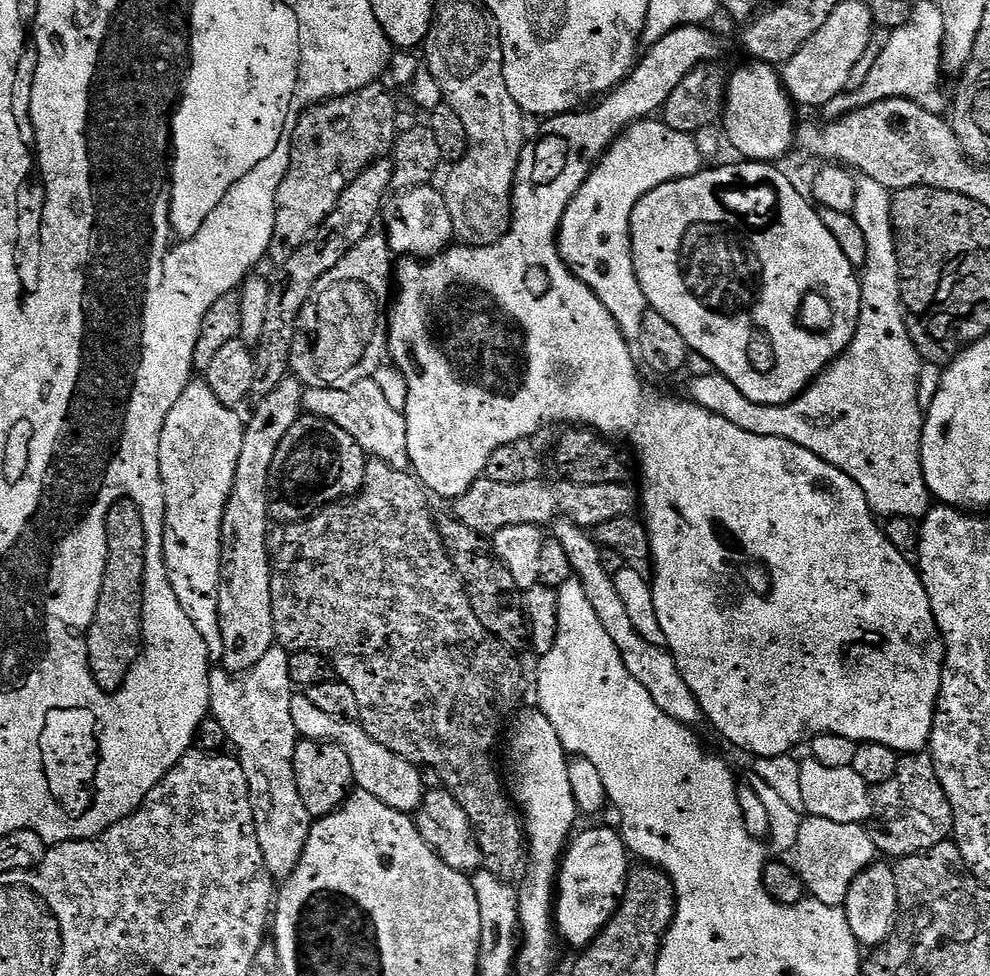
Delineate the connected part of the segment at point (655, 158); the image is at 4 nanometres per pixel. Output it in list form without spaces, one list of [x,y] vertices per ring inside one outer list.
[[[660,118],[638,120],[613,140],[562,218],[558,247],[565,264],[592,289],[629,338],[639,337],[646,311],[632,261],[630,225],[634,206],[643,193],[681,176],[698,174],[705,164],[689,133],[666,126]]]

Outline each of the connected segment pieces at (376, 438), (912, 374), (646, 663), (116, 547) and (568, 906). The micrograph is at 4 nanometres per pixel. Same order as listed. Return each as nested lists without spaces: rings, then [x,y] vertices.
[[[372,378],[354,382],[349,388],[305,387],[303,411],[334,422],[334,426],[342,426],[342,430],[346,430],[346,434],[350,434],[369,457],[386,462],[394,470],[409,471],[406,418],[403,411],[390,406],[381,387]]]
[[[861,175],[856,182],[856,197],[854,198],[854,210],[850,214],[854,217],[854,219],[858,222],[858,226],[862,226],[862,238],[866,242],[866,262],[864,263],[864,267],[862,269],[862,275],[860,276],[860,317],[858,318],[858,322],[856,323],[856,333],[854,334],[854,338],[850,342],[850,346],[846,351],[839,356],[836,360],[833,360],[831,364],[828,365],[827,368],[824,369],[823,372],[820,373],[819,376],[816,377],[815,380],[812,381],[811,384],[808,385],[808,389],[805,392],[800,393],[799,396],[796,397],[795,400],[791,400],[789,404],[779,404],[778,406],[768,406],[766,404],[759,404],[758,402],[750,402],[750,398],[746,398],[741,394],[739,390],[734,386],[734,382],[730,382],[726,379],[725,376],[721,376],[719,372],[715,370],[708,370],[708,373],[705,376],[696,376],[692,380],[692,392],[690,392],[691,399],[696,401],[696,404],[702,406],[706,410],[710,410],[714,414],[718,414],[722,418],[726,418],[727,420],[732,420],[734,422],[734,426],[742,426],[742,430],[746,430],[750,434],[762,434],[763,436],[777,436],[778,438],[786,438],[790,442],[794,442],[798,446],[806,446],[806,450],[810,450],[814,454],[818,454],[818,458],[822,458],[826,462],[830,462],[830,466],[834,466],[838,470],[842,470],[846,474],[850,474],[850,478],[854,478],[854,482],[858,482],[858,486],[862,486],[862,490],[866,494],[866,502],[870,507],[872,507],[873,513],[877,517],[887,518],[890,516],[910,516],[913,518],[923,518],[924,515],[928,513],[930,507],[930,493],[928,487],[926,486],[926,478],[922,474],[922,458],[920,457],[920,443],[922,442],[922,430],[924,429],[924,417],[926,415],[925,409],[922,407],[922,400],[920,404],[920,367],[922,367],[922,361],[920,358],[920,352],[914,346],[914,342],[910,338],[910,334],[908,333],[908,318],[904,310],[904,300],[900,296],[900,267],[898,266],[898,254],[896,253],[896,235],[894,234],[894,230],[892,229],[892,197],[893,193],[886,186],[882,186],[882,182],[876,182],[874,178],[870,178],[869,176]]]
[[[561,519],[553,523],[550,531],[552,531],[550,532],[551,539],[562,542],[562,550],[566,550],[566,554],[570,557],[570,566],[575,579],[582,582],[582,590],[586,590],[586,598],[590,601],[590,606],[594,606],[594,614],[598,614],[598,622],[602,622],[606,634],[610,634],[611,640],[614,641],[614,646],[618,646],[618,654],[626,670],[630,670],[630,674],[638,678],[638,682],[642,682],[646,690],[650,690],[650,698],[654,698],[658,708],[667,716],[674,718],[679,724],[703,725],[705,723],[704,712],[698,706],[690,686],[686,686],[686,678],[682,678],[672,653],[667,647],[659,643],[656,645],[656,642],[642,638],[642,634],[634,630],[634,622],[630,622],[630,613],[626,611],[626,606],[618,594],[613,573],[610,568],[608,572],[603,558],[600,557],[602,555],[600,545],[585,529],[571,524],[569,520]]]
[[[135,499],[116,500],[106,518],[106,570],[96,607],[96,617],[88,631],[88,665],[96,684],[111,694],[124,680],[140,656],[144,634],[144,567],[146,530],[142,526],[140,505]]]
[[[592,828],[579,832],[564,849],[554,893],[554,916],[559,931],[575,950],[587,948],[616,915],[630,873],[630,853],[617,829]]]

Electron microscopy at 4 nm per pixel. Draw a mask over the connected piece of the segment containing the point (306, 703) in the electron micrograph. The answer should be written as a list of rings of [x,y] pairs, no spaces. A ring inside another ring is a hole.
[[[306,694],[293,695],[290,714],[294,714],[294,726],[303,739],[331,740],[333,744],[340,744],[342,750],[346,750],[346,758],[350,758],[352,767],[352,778],[359,791],[374,794],[374,798],[386,802],[386,806],[399,812],[412,814],[420,807],[426,791],[424,780],[420,777],[421,769],[379,745],[359,723],[322,714],[322,710],[318,710],[318,706],[314,706],[314,702],[310,702]]]

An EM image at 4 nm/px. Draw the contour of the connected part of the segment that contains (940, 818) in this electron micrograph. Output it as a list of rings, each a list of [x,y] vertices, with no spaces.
[[[927,751],[901,755],[898,770],[894,770],[894,778],[890,778],[890,782],[875,785],[871,798],[872,819],[867,821],[866,827],[876,844],[877,853],[884,855],[885,852],[886,855],[892,856],[888,858],[912,856],[916,852],[930,850],[952,836],[950,802],[942,790],[942,782],[938,782],[934,762]]]

